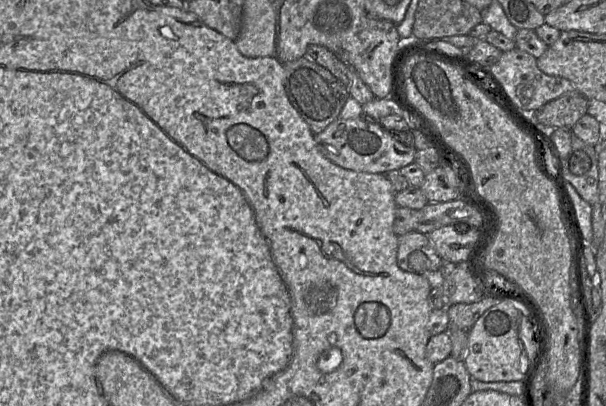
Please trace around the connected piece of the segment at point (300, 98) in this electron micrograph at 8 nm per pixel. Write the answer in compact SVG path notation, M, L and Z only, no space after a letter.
M306 56L282 64L285 72L285 90L290 103L314 135L321 133L329 124L340 118L340 112L350 98L348 87L325 67Z

